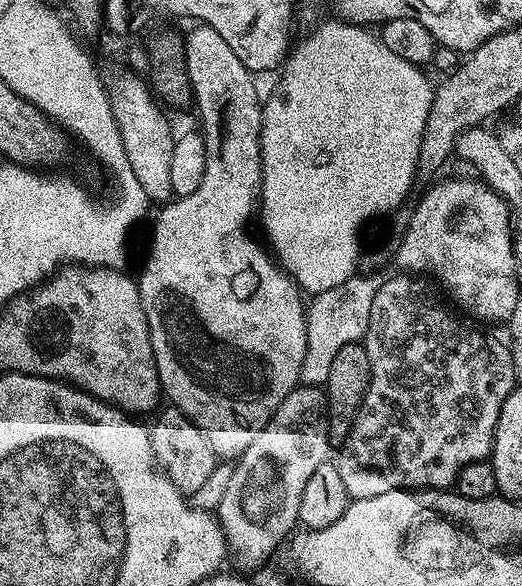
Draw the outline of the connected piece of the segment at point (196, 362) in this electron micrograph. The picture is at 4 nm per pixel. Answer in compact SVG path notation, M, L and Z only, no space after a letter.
M197 23L189 30L188 36L183 37L184 65L188 74L188 81L192 87L194 108L200 111L199 131L204 137L206 146L206 170L202 174L202 182L198 182L198 190L185 196L177 196L165 203L164 208L156 216L152 224L152 241L148 244L148 257L140 268L138 283L140 285L140 297L142 298L142 310L146 310L146 322L150 326L150 342L156 359L156 369L160 379L160 391L166 397L171 407L179 410L202 434L206 436L206 442L210 442L210 450L221 461L235 461L262 434L266 422L282 406L286 394L293 392L300 384L300 371L302 362L306 358L306 304L300 301L301 289L287 271L270 255L269 249L263 243L259 244L250 233L247 232L248 223L252 215L257 215L258 201L260 200L260 183L262 182L262 154L260 153L260 109L262 107L262 95L256 89L253 73L249 72L242 62L230 50L230 45L222 39L222 34L210 26Z

